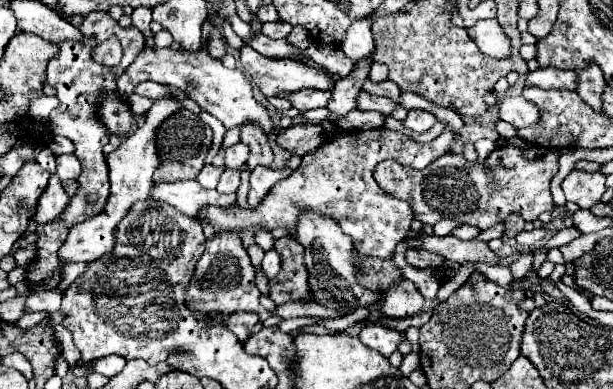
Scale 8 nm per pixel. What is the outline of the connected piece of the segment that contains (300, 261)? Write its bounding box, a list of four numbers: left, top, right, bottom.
[268,237,314,305]

